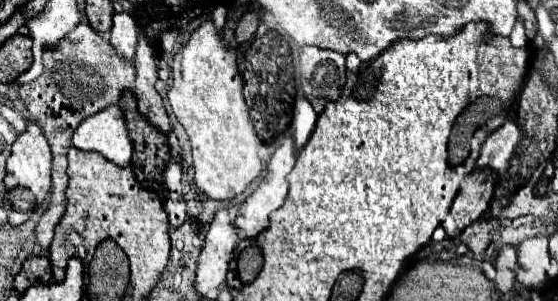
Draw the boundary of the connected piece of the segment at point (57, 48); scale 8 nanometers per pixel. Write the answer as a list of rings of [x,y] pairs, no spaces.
[[[81,21],[73,27],[71,33],[67,33],[63,39],[57,41],[57,45],[49,47],[49,49],[43,49],[43,73],[27,83],[27,85],[21,85],[19,87],[19,99],[23,101],[23,105],[27,107],[27,111],[31,113],[29,119],[35,121],[49,145],[51,145],[51,153],[53,153],[53,181],[51,181],[51,193],[49,193],[49,209],[43,213],[41,221],[37,223],[37,245],[41,247],[41,253],[47,255],[49,253],[49,243],[53,239],[53,229],[55,225],[59,223],[61,215],[65,213],[65,187],[67,187],[67,151],[71,147],[71,135],[77,127],[77,123],[81,123],[81,119],[109,107],[109,105],[115,105],[119,103],[119,97],[121,97],[121,91],[123,89],[133,89],[135,87],[135,67],[133,63],[129,63],[127,59],[123,59],[115,47],[109,43],[107,35],[105,33],[99,33],[95,31],[87,21]]]

